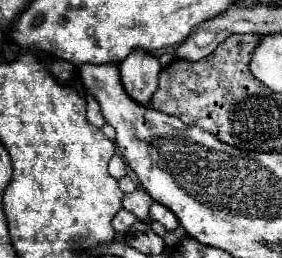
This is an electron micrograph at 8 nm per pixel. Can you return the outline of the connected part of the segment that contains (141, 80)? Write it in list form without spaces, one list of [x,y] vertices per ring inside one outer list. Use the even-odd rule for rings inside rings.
[[[133,51],[121,61],[121,81],[125,91],[137,101],[149,107],[151,95],[157,89],[157,77],[161,73],[159,59],[147,51]]]

